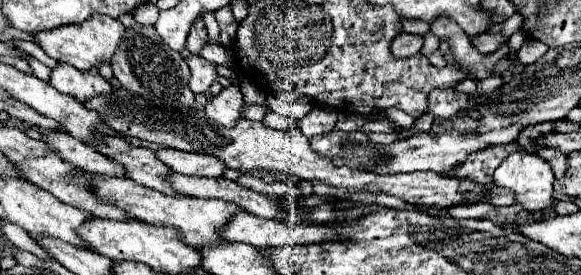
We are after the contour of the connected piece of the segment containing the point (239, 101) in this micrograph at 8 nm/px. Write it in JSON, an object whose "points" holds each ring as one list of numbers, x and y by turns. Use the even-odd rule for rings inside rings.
{"points":[[228,86,220,92,220,96,214,96,212,100,208,100,206,116,218,126,232,128,242,118,244,104,246,104,246,100,244,100,240,88]]}

